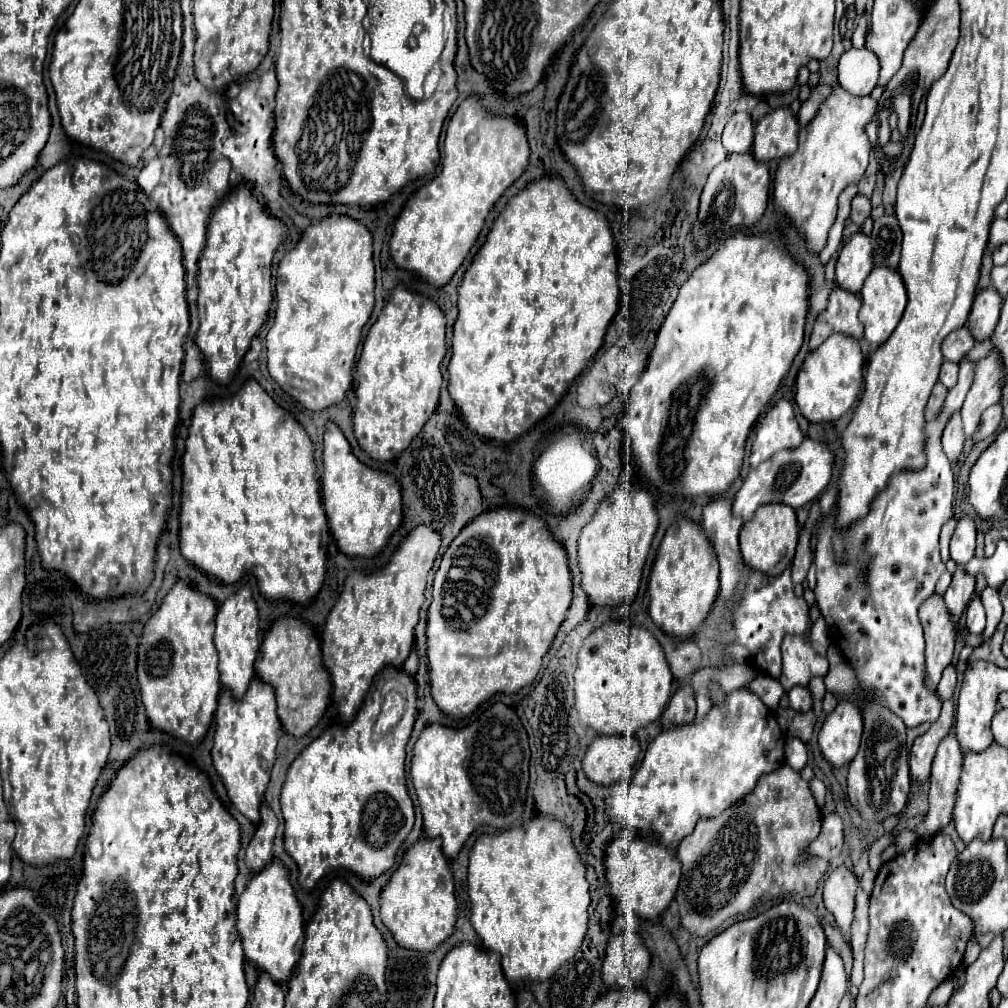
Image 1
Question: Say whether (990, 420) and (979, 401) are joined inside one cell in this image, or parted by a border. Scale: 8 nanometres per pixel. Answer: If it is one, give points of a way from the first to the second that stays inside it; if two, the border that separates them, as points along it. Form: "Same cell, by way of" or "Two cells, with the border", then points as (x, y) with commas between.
Two cells, with the border (972, 437), (978, 431), (982, 414), (988, 408), (990, 408), (990, 406), (1000, 403)

